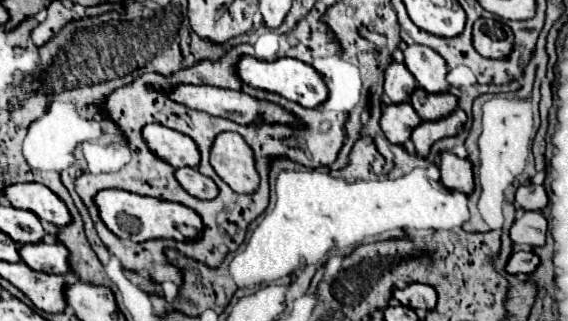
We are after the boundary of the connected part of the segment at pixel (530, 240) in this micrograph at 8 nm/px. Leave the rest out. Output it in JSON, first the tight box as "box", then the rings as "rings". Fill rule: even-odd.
{"box":[509,212,547,246],"rings":[[[525,212],[519,216],[511,230],[509,236],[515,246],[543,246],[545,244],[545,232],[547,232],[547,220],[543,218],[541,212]]]}

